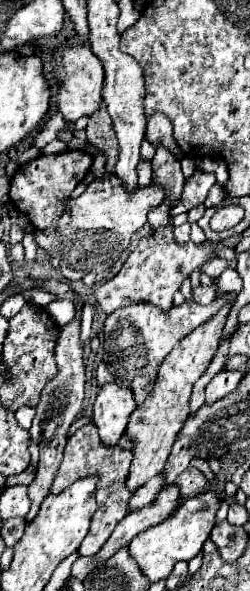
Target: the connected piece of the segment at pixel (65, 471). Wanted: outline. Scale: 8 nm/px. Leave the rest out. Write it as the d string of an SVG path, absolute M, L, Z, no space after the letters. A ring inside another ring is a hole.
M93 424L81 426L67 440L63 462L61 462L59 470L57 470L57 478L53 480L51 492L53 494L61 494L67 486L77 482L79 478L87 478L87 476L97 476L99 478L97 492L95 492L99 508L93 514L93 524L91 524L89 534L85 536L85 540L83 540L83 544L79 548L79 556L93 556L93 554L97 554L97 550L101 550L101 546L105 544L105 540L109 538L113 528L127 516L127 506L129 506L131 492L125 490L125 478L129 476L131 460L133 460L133 456L131 456L129 450L121 450L121 448L115 448L115 446L101 444L101 438L97 434L97 426L93 426Z

